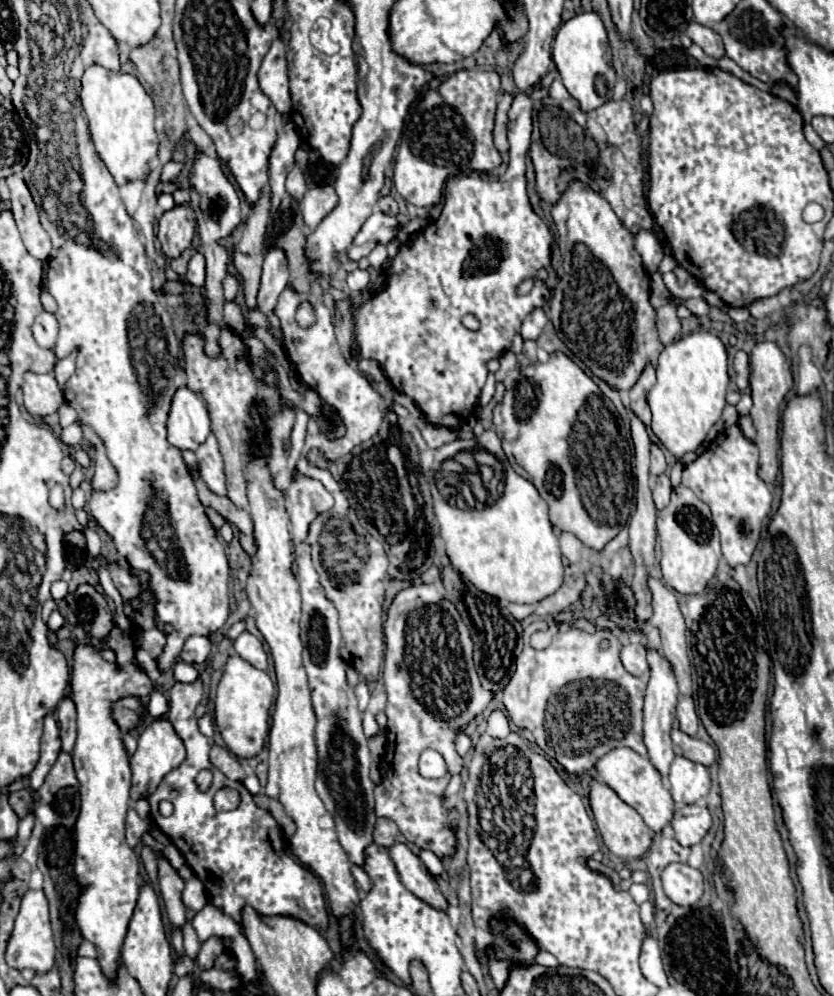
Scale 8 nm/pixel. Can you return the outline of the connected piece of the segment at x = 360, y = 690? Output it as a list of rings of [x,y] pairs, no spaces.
[[[359,681],[357,687],[355,687],[355,695],[357,695],[357,701],[359,701],[359,709],[365,711],[367,703],[369,703],[369,687],[365,681]]]

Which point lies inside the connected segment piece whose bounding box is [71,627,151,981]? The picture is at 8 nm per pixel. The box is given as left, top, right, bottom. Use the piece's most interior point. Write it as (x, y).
(108, 874)

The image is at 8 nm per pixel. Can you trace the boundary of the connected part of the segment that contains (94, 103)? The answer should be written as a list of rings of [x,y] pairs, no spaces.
[[[91,65],[81,77],[79,97],[89,119],[95,149],[113,179],[117,183],[125,183],[129,179],[143,177],[147,163],[157,155],[159,139],[153,127],[155,107],[139,79],[129,73],[113,73],[101,65]]]

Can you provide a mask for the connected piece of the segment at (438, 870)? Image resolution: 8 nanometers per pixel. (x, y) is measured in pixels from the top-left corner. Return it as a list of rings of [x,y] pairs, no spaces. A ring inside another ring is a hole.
[[[423,849],[423,851],[419,853],[419,859],[425,863],[425,867],[427,867],[433,875],[441,875],[441,873],[443,873],[443,863],[441,863],[441,859],[439,859],[433,851]]]

